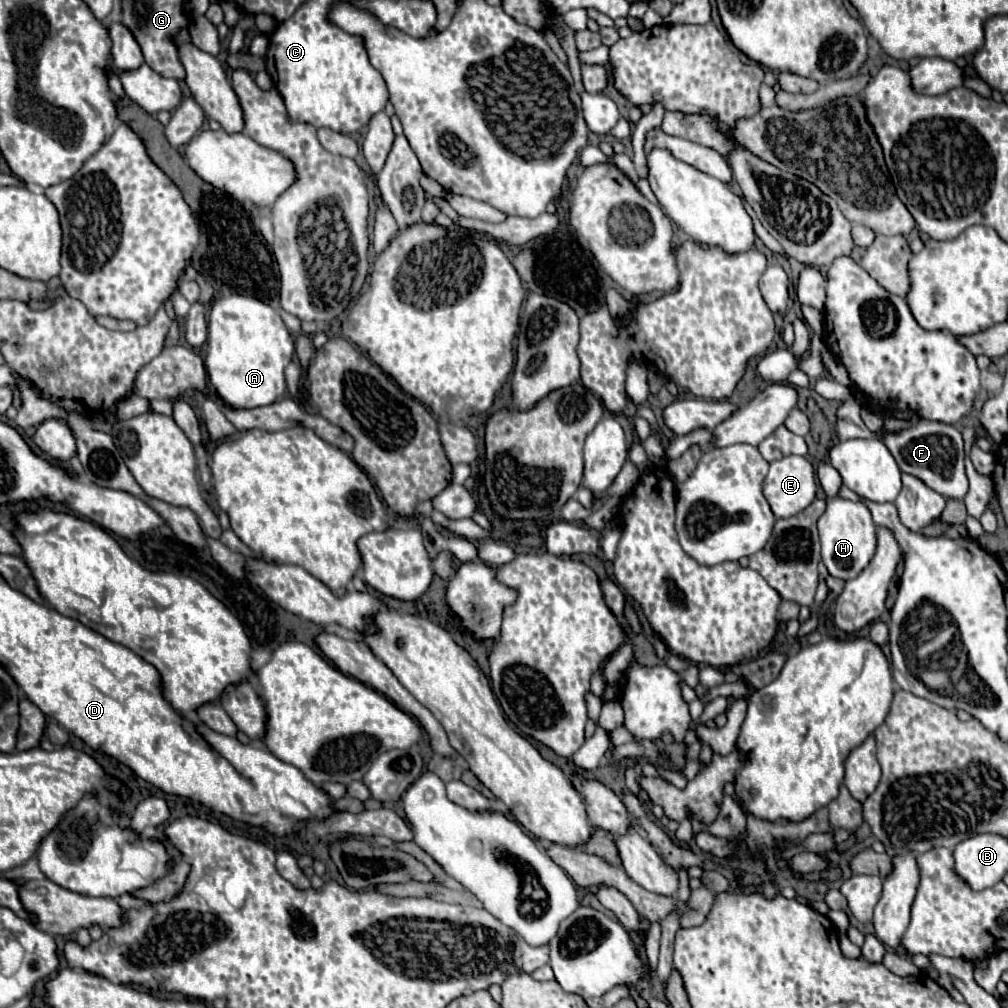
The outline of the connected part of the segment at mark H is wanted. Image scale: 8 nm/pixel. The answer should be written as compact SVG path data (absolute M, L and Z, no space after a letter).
M844 498L828 500L826 512L818 520L822 562L834 578L850 580L856 578L870 562L876 550L876 526L872 522L870 510L862 502L850 502Z

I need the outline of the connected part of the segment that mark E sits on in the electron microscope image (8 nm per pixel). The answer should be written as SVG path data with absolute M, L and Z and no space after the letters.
M784 456L770 462L762 492L776 518L790 518L816 498L816 474L804 456Z

